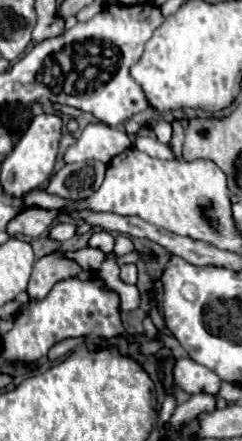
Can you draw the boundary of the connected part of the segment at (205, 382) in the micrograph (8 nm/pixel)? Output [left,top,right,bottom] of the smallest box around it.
[174,358,220,394]

